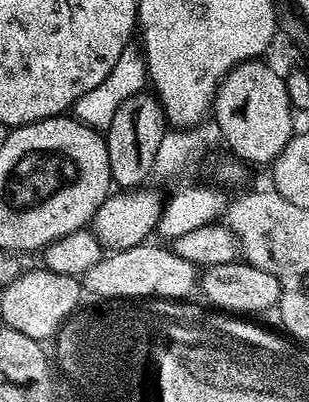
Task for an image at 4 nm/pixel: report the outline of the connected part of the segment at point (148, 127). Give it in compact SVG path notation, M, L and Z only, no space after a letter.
M152 91L135 93L123 102L123 106L119 106L119 110L115 110L115 118L111 118L111 126L104 129L103 135L109 155L109 179L118 189L140 188L148 181L145 179L149 175L154 175L155 154L166 131L165 111Z

